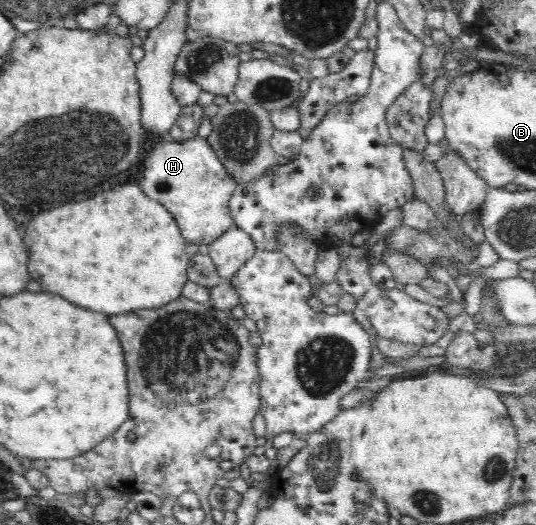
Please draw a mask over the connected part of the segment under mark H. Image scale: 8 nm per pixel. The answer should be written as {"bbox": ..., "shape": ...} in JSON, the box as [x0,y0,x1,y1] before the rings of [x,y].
{"bbox":[140,136,237,244],"shape":[[[197,136],[180,141],[163,140],[149,150],[143,164],[145,170],[143,170],[140,187],[149,198],[165,205],[165,208],[177,221],[182,237],[188,244],[211,244],[217,240],[218,236],[235,225],[235,219],[231,215],[230,200],[236,190],[237,183],[229,176],[223,164],[219,163],[205,138]]]}

